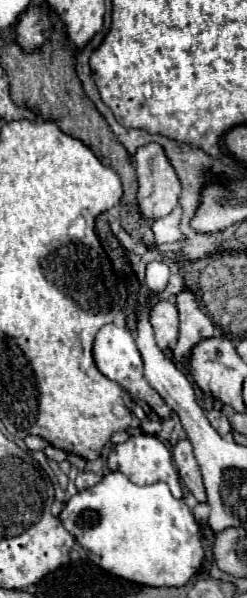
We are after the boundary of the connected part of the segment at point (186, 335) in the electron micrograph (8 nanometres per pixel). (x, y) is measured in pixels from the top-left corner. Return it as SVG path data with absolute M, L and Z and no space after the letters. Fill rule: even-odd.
M182 289L182 293L178 293L176 299L178 299L178 311L180 311L180 337L172 355L178 363L186 365L190 361L192 349L200 341L214 337L216 331L208 315L198 307L194 293Z

